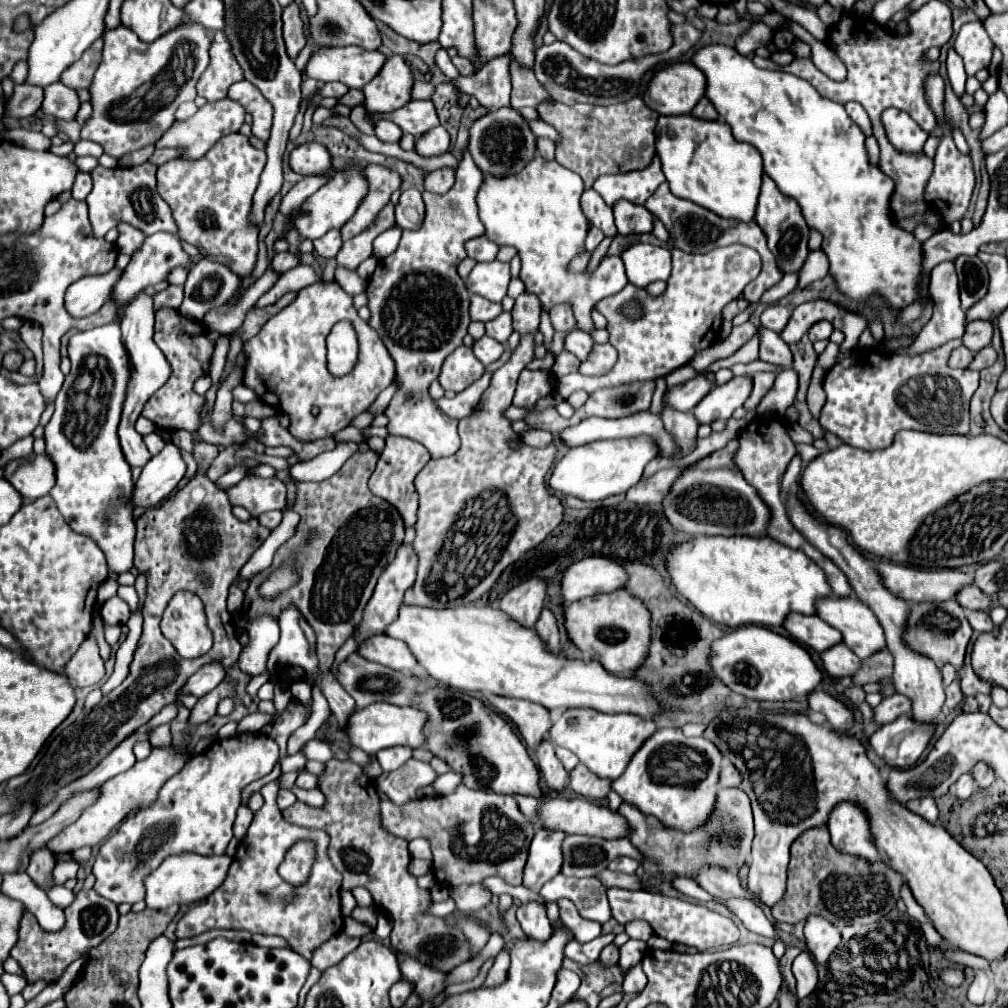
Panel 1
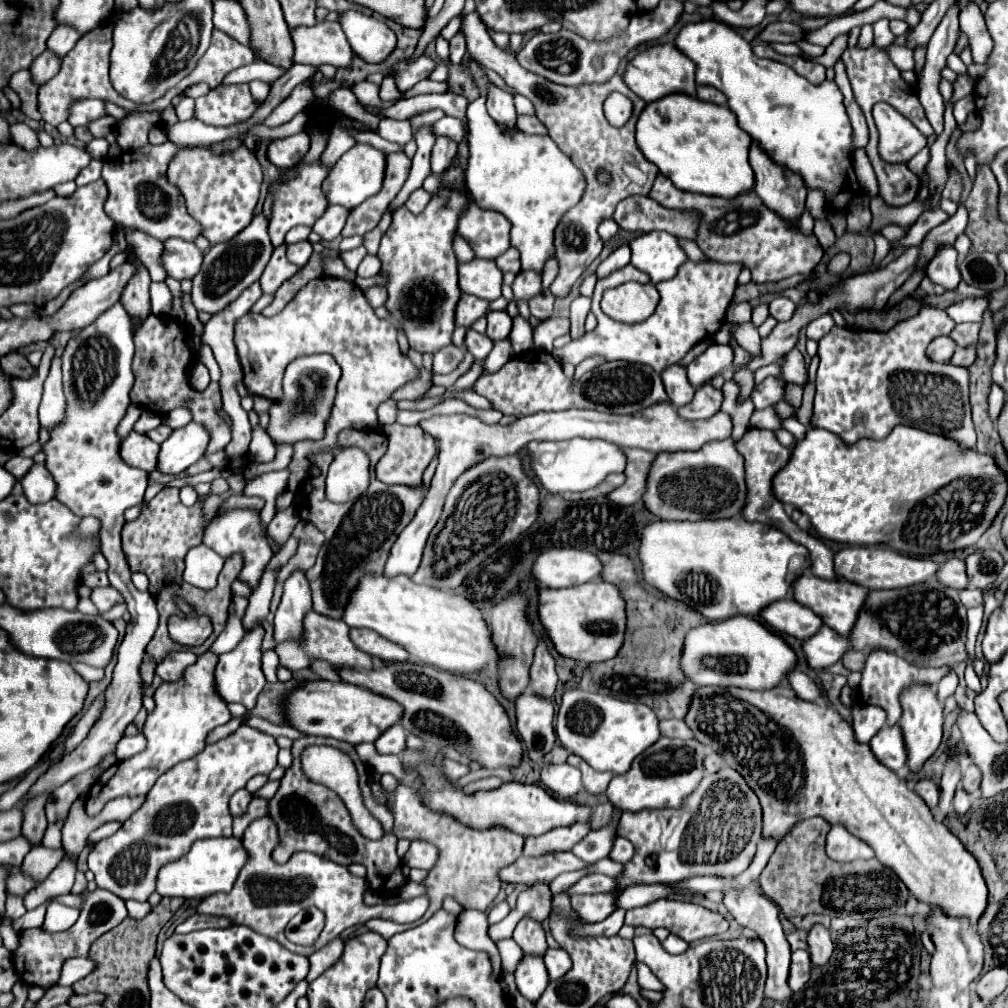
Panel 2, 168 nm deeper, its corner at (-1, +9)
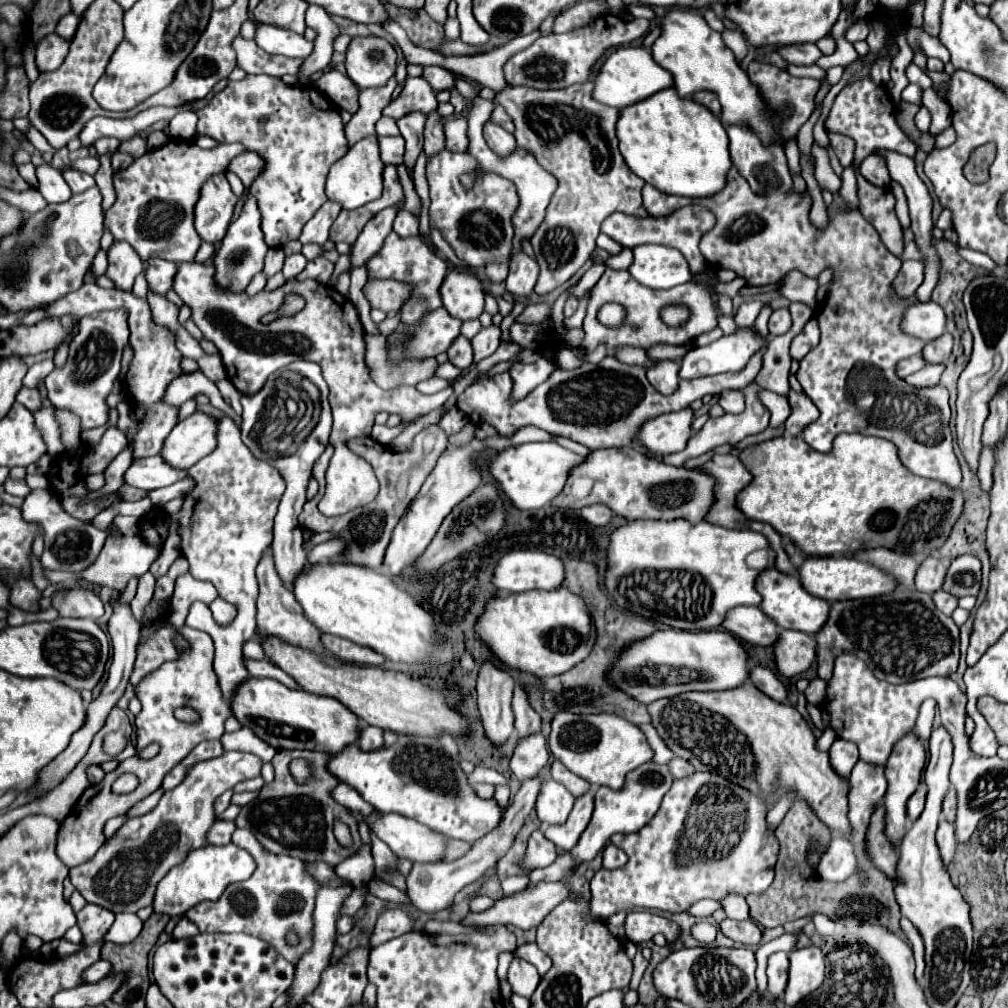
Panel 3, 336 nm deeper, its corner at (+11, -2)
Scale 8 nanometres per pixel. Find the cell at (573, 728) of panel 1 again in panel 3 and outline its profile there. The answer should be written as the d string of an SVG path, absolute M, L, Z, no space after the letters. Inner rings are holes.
M560 711L552 719L552 733L548 737L552 755L566 765L568 771L586 779L592 785L606 785L614 791L624 787L626 775L636 767L652 761L654 751L650 749L646 735L626 719L618 715L574 715Z

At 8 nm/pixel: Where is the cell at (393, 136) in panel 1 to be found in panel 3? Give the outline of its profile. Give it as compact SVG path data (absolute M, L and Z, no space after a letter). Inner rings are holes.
M380 137L380 155L384 163L402 165L404 161L404 139L402 137Z

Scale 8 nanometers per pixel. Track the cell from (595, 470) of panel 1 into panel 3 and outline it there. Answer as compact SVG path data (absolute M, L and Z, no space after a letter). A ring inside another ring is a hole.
M550 441L524 443L508 447L504 451L496 451L494 457L490 457L488 461L488 473L494 477L500 491L512 501L516 509L540 509L548 505L564 489L570 469L580 465L582 461L584 457Z

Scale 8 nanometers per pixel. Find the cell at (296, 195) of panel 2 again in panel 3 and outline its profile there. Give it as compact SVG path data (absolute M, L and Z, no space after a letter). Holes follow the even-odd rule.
M246 75L242 81L230 81L224 91L198 111L198 133L208 135L218 143L242 143L246 151L258 153L266 161L262 173L250 185L250 193L258 199L264 241L268 247L282 247L300 237L302 227L312 219L324 199L328 199L324 183L330 165L348 151L340 109L334 103L328 103L312 85L286 85L280 77L268 75Z

